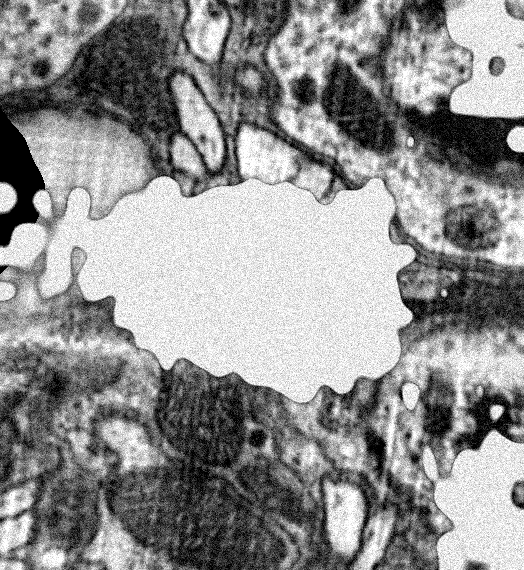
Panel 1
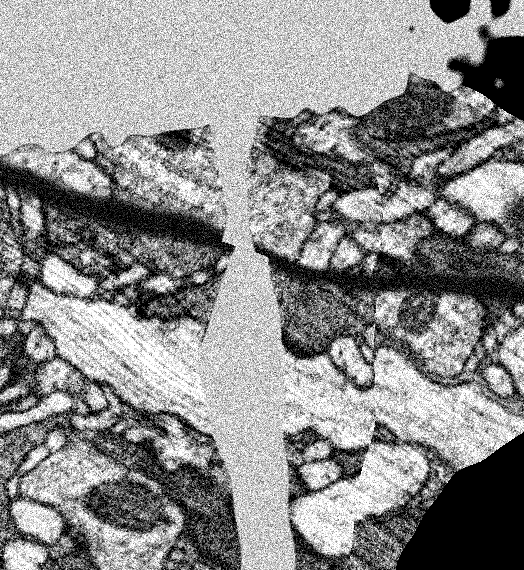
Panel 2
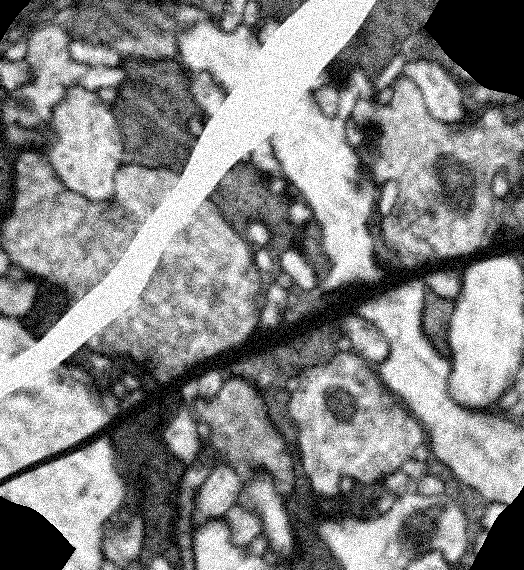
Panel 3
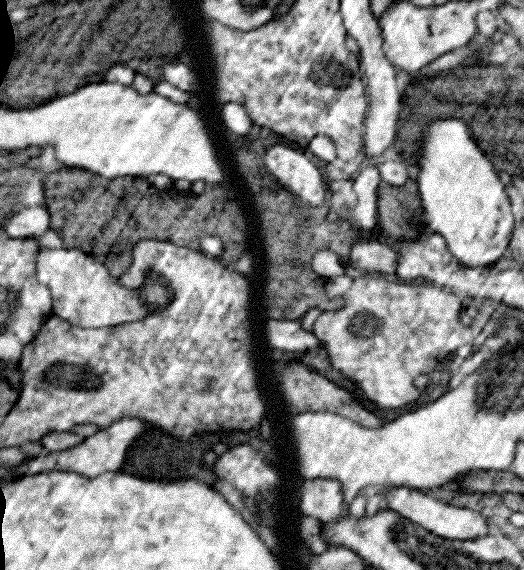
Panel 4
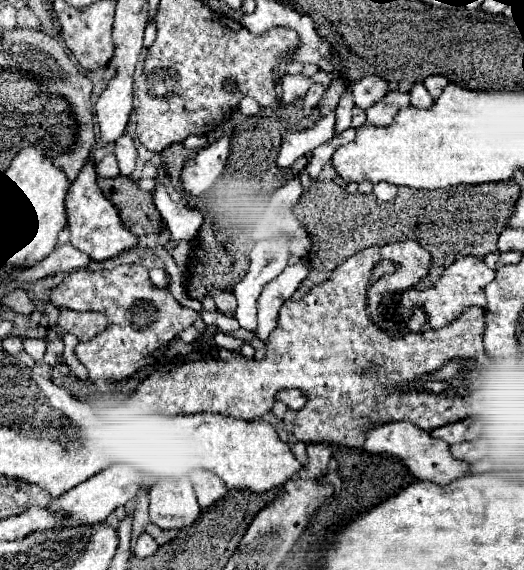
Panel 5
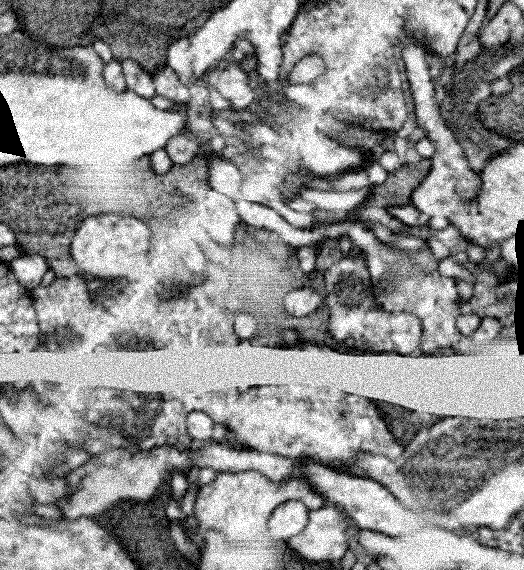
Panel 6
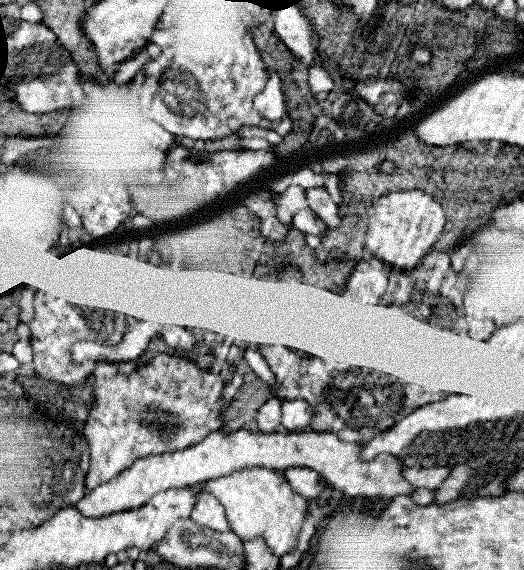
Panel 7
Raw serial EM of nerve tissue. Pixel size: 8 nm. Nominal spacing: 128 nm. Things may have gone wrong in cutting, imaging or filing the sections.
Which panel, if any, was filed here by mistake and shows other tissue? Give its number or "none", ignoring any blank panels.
1

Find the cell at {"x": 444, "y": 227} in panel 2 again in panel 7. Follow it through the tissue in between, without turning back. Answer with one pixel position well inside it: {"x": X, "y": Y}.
{"x": 208, "y": 512}

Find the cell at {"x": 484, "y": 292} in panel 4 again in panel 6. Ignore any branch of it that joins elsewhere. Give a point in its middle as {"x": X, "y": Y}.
{"x": 437, "y": 221}

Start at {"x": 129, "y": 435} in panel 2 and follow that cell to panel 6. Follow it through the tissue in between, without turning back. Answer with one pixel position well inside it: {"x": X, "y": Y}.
{"x": 312, "y": 66}

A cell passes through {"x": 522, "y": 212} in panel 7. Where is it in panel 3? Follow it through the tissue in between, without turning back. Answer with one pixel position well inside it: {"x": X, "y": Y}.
{"x": 90, "y": 54}

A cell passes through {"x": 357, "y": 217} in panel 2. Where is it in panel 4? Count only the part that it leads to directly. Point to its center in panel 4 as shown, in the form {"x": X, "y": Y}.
{"x": 511, "y": 399}

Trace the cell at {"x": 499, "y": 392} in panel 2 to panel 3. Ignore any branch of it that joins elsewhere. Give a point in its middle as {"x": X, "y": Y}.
{"x": 433, "y": 485}

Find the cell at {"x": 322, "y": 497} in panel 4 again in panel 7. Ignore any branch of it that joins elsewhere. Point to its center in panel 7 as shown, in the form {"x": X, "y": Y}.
{"x": 191, "y": 547}

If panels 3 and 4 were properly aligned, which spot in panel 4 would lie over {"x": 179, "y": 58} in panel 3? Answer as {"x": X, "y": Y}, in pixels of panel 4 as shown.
{"x": 101, "y": 159}

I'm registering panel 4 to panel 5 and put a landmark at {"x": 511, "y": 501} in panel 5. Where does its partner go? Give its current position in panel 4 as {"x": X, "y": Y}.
{"x": 27, "y": 497}

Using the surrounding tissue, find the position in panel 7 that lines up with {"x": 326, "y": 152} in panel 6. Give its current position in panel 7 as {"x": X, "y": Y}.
{"x": 227, "y": 175}

